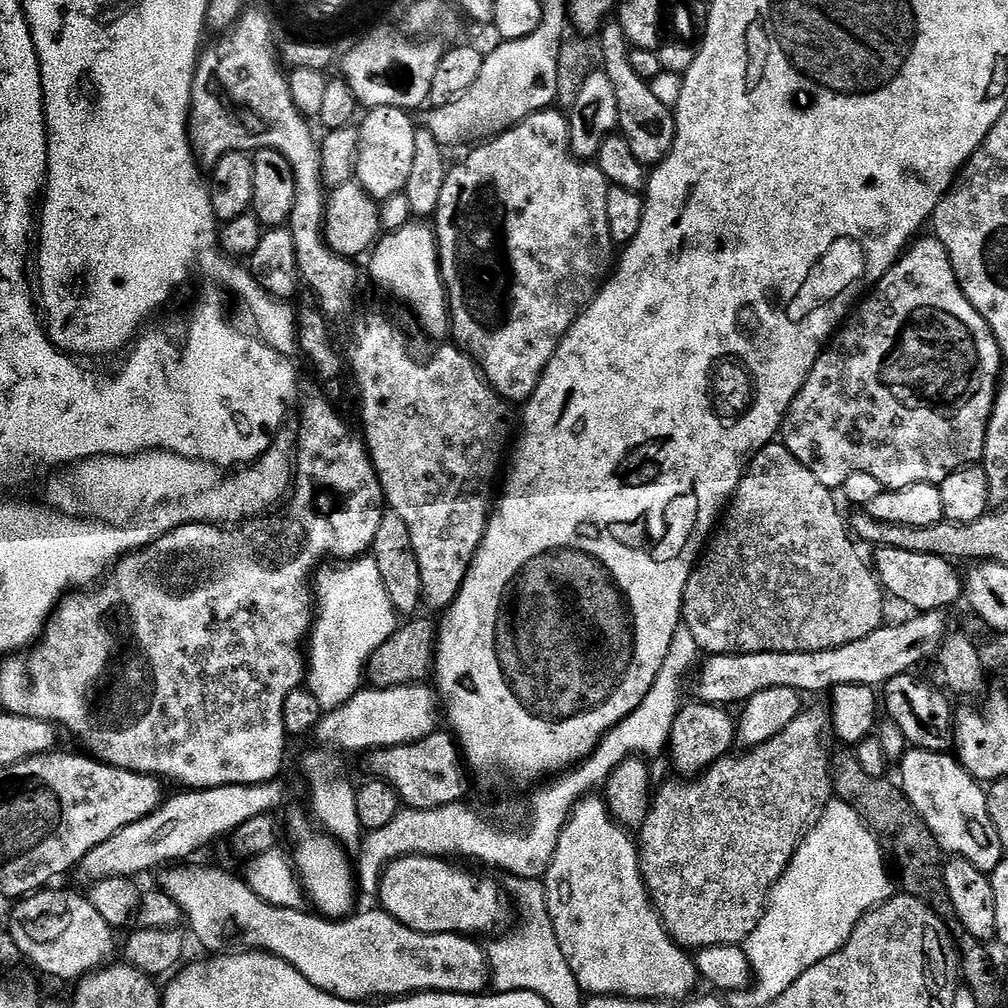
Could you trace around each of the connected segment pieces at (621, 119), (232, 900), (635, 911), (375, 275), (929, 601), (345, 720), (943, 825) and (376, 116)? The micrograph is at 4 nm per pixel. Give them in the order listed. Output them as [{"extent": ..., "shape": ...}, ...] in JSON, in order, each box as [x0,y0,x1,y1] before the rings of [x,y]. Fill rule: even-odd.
[{"extent":[598,22,676,166],"shape":[[[618,22],[605,23],[598,33],[600,40],[600,60],[602,71],[610,78],[614,86],[614,98],[618,98],[618,132],[626,142],[630,142],[630,151],[634,158],[646,166],[655,166],[663,162],[672,148],[676,133],[676,118],[673,109],[662,106],[654,98],[654,90],[649,81],[643,80],[630,66],[630,45],[622,26]]]},{"extent":[162,866,490,1002],"shape":[[[188,866],[165,871],[168,873],[164,876],[162,888],[181,908],[183,919],[192,927],[205,953],[227,954],[241,950],[268,952],[290,962],[290,966],[294,966],[294,970],[298,970],[298,974],[302,974],[302,978],[306,978],[306,982],[318,990],[357,1002],[368,1000],[371,996],[404,998],[422,992],[459,992],[461,996],[474,996],[489,987],[490,973],[485,949],[479,948],[472,941],[475,939],[467,935],[416,932],[376,906],[369,912],[357,911],[347,918],[325,918],[304,908],[279,908],[263,901],[247,880],[240,876],[231,876],[218,868],[184,867]]]},{"extent":[543,794,697,1002],"shape":[[[589,794],[573,806],[558,838],[548,873],[543,878],[549,916],[563,957],[584,994],[589,997],[624,996],[627,1000],[679,1002],[697,991],[696,961],[664,931],[660,913],[648,897],[648,888],[640,873],[637,841],[628,836],[631,836],[629,829],[618,824],[608,813],[607,804],[599,795]]]},{"extent":[368,222,450,337],"shape":[[[409,222],[404,228],[381,235],[371,249],[372,261],[368,264],[368,272],[382,291],[397,296],[402,303],[412,307],[426,335],[447,337],[450,332],[450,313],[448,294],[444,290],[444,280],[440,277],[440,254],[433,229],[423,226],[420,222]]]},{"extent":[872,547,963,612],"shape":[[[877,547],[875,549],[874,562],[872,568],[881,583],[881,587],[892,597],[892,595],[902,603],[914,608],[916,612],[935,612],[948,609],[959,597],[963,597],[963,577],[958,576],[954,570],[955,565],[946,559],[938,558],[936,555],[915,554],[908,550],[897,550],[894,547]]]},{"extent":[314,684,442,754],"shape":[[[407,684],[397,688],[368,686],[357,692],[341,708],[325,714],[314,729],[314,736],[329,749],[341,753],[368,754],[373,749],[398,747],[424,739],[437,731],[439,724],[436,723],[439,720],[441,723],[442,704],[431,687],[424,684]]]},{"extent":[898,747,1006,874],"shape":[[[909,747],[900,757],[898,767],[900,789],[914,810],[918,810],[926,826],[930,826],[941,853],[965,859],[987,874],[1006,859],[1006,850],[998,838],[998,830],[994,830],[994,822],[990,822],[988,793],[981,781],[975,780],[955,755]]]},{"extent":[355,108,417,202],"shape":[[[373,108],[364,121],[358,124],[360,141],[356,151],[355,181],[366,190],[366,194],[377,202],[383,202],[392,195],[403,193],[413,167],[414,140],[417,125],[402,108]]]}]

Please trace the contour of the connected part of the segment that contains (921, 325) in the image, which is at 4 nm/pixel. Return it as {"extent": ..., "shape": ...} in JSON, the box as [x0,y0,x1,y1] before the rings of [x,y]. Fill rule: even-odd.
{"extent":[782,234,1002,490],"shape":[[[928,234],[925,240],[919,240],[917,239],[905,251],[895,266],[876,283],[876,287],[859,301],[858,307],[849,315],[843,327],[833,335],[830,343],[814,362],[802,390],[784,415],[782,443],[790,450],[790,454],[794,454],[794,458],[798,458],[798,462],[802,462],[802,466],[806,466],[806,470],[810,470],[810,474],[814,474],[814,478],[818,478],[818,482],[822,482],[822,486],[827,488],[843,489],[846,478],[850,478],[850,474],[855,472],[871,474],[878,478],[878,482],[882,482],[886,490],[889,488],[902,490],[906,486],[919,484],[939,486],[960,468],[976,466],[983,461],[988,423],[992,421],[992,408],[996,404],[998,381],[1002,376],[1000,347],[982,314],[978,314],[978,310],[970,306],[966,294],[960,289],[960,283],[952,269],[950,254],[944,249],[942,242],[932,234]]]}

